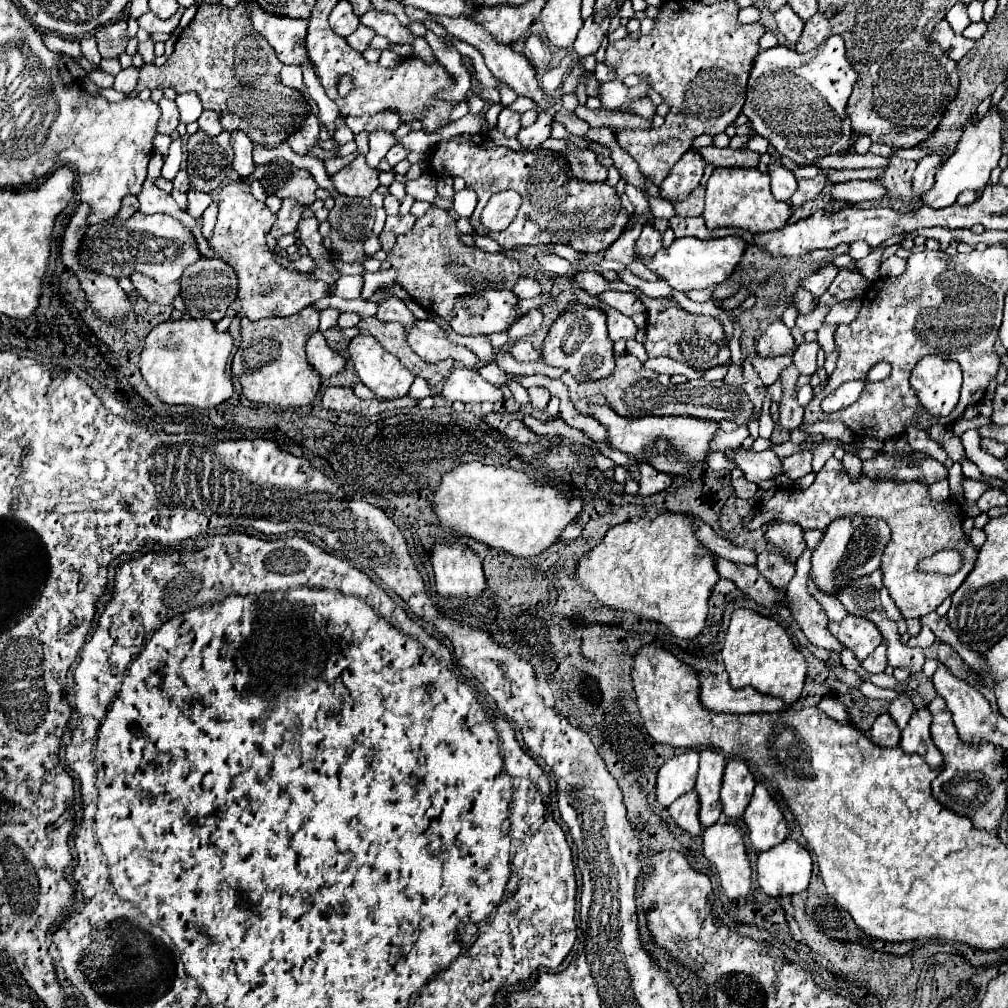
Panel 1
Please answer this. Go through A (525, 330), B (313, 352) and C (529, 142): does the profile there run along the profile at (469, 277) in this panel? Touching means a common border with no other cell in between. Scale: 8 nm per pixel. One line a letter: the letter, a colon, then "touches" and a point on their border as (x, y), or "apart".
A: apart
B: apart
C: apart

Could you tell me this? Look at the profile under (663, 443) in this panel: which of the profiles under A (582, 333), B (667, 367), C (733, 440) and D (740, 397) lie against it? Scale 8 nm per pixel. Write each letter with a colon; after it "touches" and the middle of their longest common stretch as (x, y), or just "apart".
A: apart
B: apart
C: touches (714, 437)
D: touches (659, 415)

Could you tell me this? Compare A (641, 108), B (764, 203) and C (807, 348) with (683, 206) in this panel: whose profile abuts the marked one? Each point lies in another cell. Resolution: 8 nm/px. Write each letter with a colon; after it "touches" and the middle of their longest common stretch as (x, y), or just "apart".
A: apart
B: touches (704, 200)
C: apart

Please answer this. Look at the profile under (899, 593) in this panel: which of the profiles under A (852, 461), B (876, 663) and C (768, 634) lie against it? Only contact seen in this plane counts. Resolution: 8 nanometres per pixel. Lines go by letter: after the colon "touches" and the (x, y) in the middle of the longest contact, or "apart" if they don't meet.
A: touches (848, 473)
B: apart
C: apart

